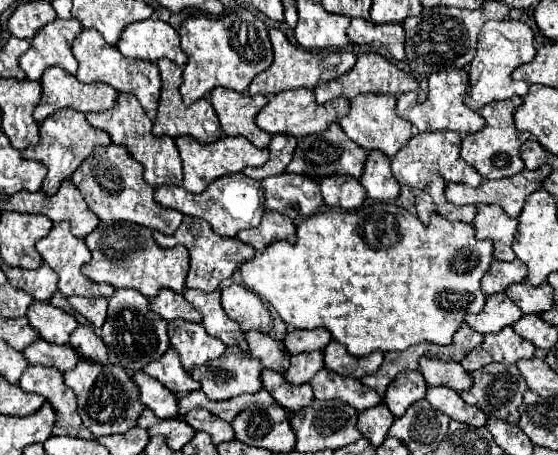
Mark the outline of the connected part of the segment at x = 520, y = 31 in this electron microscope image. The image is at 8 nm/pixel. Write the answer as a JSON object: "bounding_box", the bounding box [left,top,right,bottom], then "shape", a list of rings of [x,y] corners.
{"bounding_box":[464,20,534,112],"shape":[[[500,20],[500,22],[486,22],[478,34],[478,52],[470,64],[470,90],[464,98],[464,104],[478,112],[482,106],[496,102],[496,100],[508,100],[512,96],[526,96],[528,84],[512,80],[512,70],[520,64],[526,64],[534,58],[534,34],[532,30],[518,20]]]}

